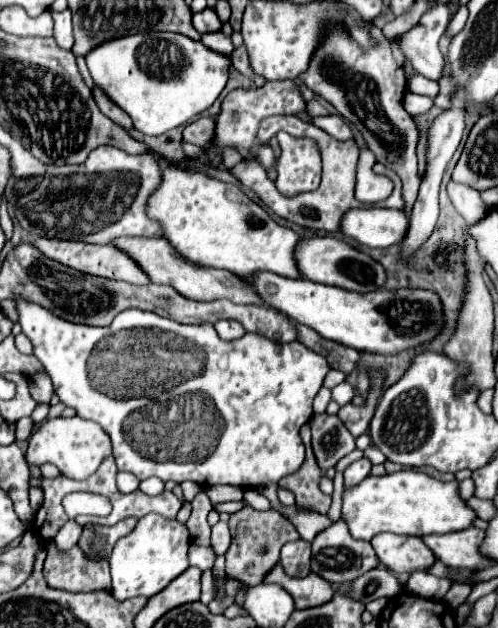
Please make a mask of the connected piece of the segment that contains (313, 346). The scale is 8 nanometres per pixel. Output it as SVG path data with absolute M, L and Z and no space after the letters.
M295 323L295 327L299 331L299 341L303 345L307 345L307 349L327 357L327 363L331 365L331 369L337 369L337 371L343 371L343 373L351 373L357 367L359 351L355 351L351 347L345 347L341 343L335 343L335 341L323 339L319 333L315 333L313 329L309 329L305 325Z

